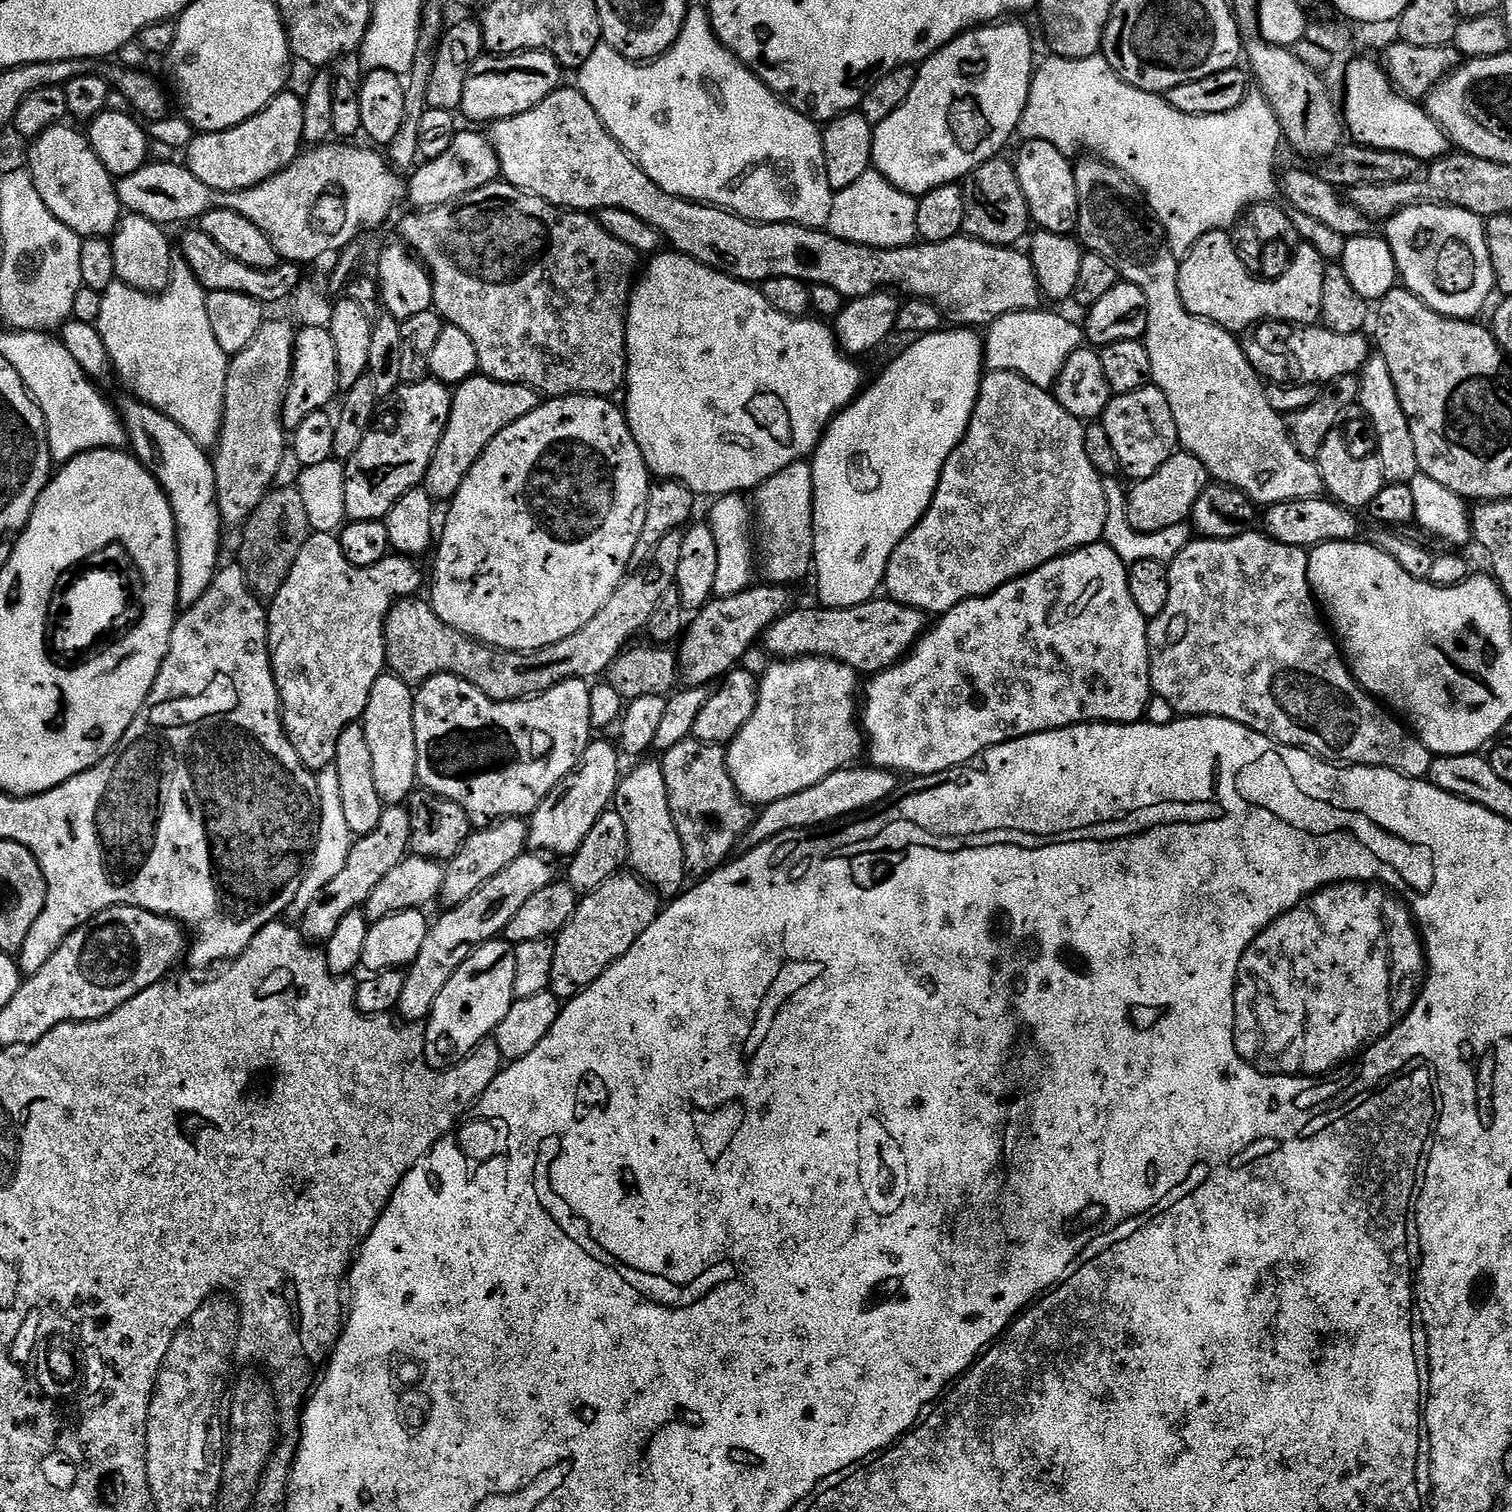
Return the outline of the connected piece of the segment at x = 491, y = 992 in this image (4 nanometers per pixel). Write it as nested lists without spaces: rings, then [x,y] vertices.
[[[503,938],[489,940],[481,948],[475,948],[454,970],[450,982],[442,986],[438,1002],[426,1021],[424,1029],[424,1059],[431,1068],[443,1070],[455,1068],[481,1042],[495,1033],[498,1022],[510,1014],[514,999],[514,954],[515,947]]]

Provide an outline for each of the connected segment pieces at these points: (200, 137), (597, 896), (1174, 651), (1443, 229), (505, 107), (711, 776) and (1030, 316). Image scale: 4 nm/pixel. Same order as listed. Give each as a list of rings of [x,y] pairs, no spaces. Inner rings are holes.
[[[285,90],[275,96],[257,116],[230,130],[193,135],[186,166],[214,190],[233,192],[252,188],[293,164],[300,155],[304,144],[303,109],[303,99],[295,96],[291,90]]]
[[[625,870],[606,878],[598,890],[587,893],[577,903],[570,922],[561,932],[556,933],[552,949],[554,966],[550,970],[550,991],[561,1002],[576,997],[602,975],[606,969],[660,917],[662,900],[655,888],[644,883],[639,876]],[[661,903],[661,904],[660,904]]]
[[[1256,530],[1229,540],[1196,538],[1172,559],[1171,564],[1168,565],[1168,577],[1170,578],[1170,598],[1166,598],[1166,610],[1162,610],[1162,614],[1151,617],[1148,626],[1150,682],[1153,693],[1166,698],[1166,702],[1174,706],[1177,717],[1217,716],[1233,720],[1258,734],[1277,740],[1279,744],[1288,744],[1291,748],[1306,748],[1319,756],[1321,760],[1329,762],[1343,762],[1348,766],[1389,768],[1415,780],[1425,779],[1431,773],[1434,759],[1432,751],[1381,701],[1371,696],[1353,676],[1352,669],[1348,667],[1348,661],[1344,659],[1340,651],[1339,643],[1334,639],[1316,603],[1316,597],[1312,595],[1312,587],[1308,581],[1308,552],[1305,549],[1274,542],[1270,537]]]
[[[1415,204],[1391,216],[1383,225],[1382,235],[1394,254],[1403,287],[1422,298],[1438,314],[1471,320],[1479,317],[1496,287],[1484,225],[1481,217],[1461,208]]]
[[[517,52],[511,56],[485,54],[480,57],[478,62],[474,62],[474,66],[466,78],[466,90],[462,90],[462,102],[459,111],[462,116],[464,112],[465,118],[473,120],[476,123],[473,125],[476,126],[484,126],[480,124],[488,126],[498,120],[526,114],[526,110],[538,106],[551,92],[561,87],[560,75],[562,75],[560,63],[548,52]]]
[[[695,738],[678,742],[668,752],[663,753],[662,767],[666,778],[666,790],[670,798],[670,814],[674,818],[674,826],[678,830],[678,838],[682,838],[682,854],[684,855],[684,870],[689,877],[703,878],[721,868],[723,864],[737,851],[744,835],[752,826],[753,809],[747,800],[738,794],[728,769],[728,754],[721,745],[707,744]]]
[[[1011,312],[997,316],[987,325],[984,342],[984,362],[993,372],[1013,372],[1034,386],[1051,389],[1055,385],[1066,358],[1074,354],[1086,340],[1083,327],[1056,312]]]

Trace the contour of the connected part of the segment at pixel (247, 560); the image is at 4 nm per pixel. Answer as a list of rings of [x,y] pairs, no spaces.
[[[275,487],[248,516],[242,526],[242,540],[237,561],[244,572],[248,588],[262,602],[271,602],[289,577],[294,559],[305,544],[311,531],[304,500],[297,487]]]

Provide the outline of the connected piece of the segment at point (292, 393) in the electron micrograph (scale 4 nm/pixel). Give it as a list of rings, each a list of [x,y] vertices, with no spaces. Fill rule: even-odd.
[[[301,327],[296,334],[292,381],[288,384],[288,393],[284,396],[282,422],[285,429],[295,430],[302,426],[302,422],[306,422],[306,418],[310,418],[310,414],[325,411],[329,407],[328,403],[337,399],[339,388],[340,375],[334,354],[334,338],[328,333],[327,328]]]

